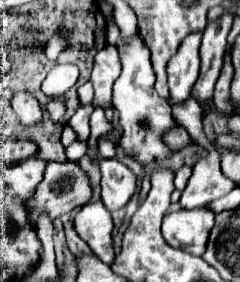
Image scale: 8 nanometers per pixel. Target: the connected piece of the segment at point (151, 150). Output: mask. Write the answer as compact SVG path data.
M115 22L109 26L107 42L117 46L121 66L123 66L121 76L113 84L113 106L119 110L119 122L123 126L123 136L121 136L119 144L127 152L133 152L135 160L145 162L145 166L161 164L171 154L171 150L161 142L161 134L165 130L169 130L175 124L175 120L171 116L171 108L169 108L167 100L163 100L153 88L155 72L151 66L151 52L145 46L141 34L133 34L131 40L125 42L121 38L121 30Z

